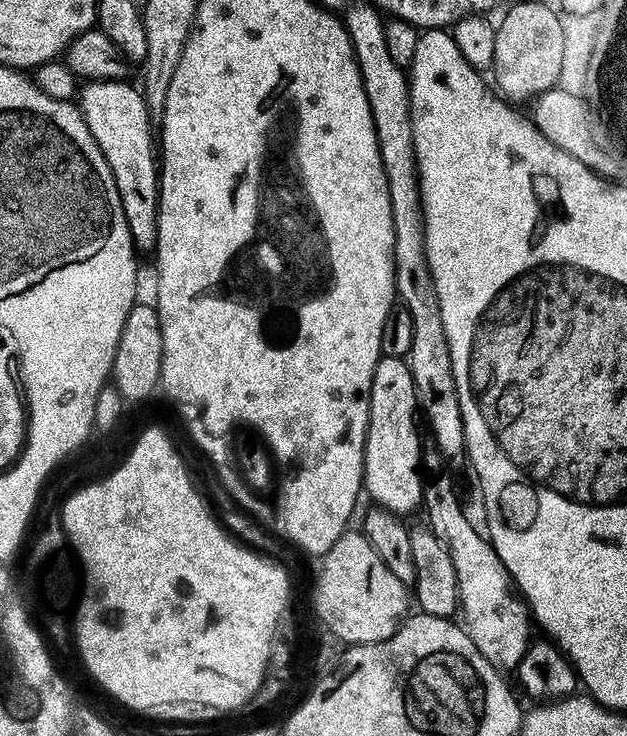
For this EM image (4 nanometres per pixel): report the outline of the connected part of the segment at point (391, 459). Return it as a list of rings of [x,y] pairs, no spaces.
[[[381,355],[376,363],[368,411],[368,433],[364,447],[363,491],[388,512],[404,514],[421,507],[425,482],[422,479],[422,439],[416,429],[418,403],[414,378],[407,363],[396,356]]]

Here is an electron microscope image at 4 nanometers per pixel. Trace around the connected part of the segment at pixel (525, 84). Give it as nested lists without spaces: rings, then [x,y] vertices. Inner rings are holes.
[[[516,4],[505,14],[494,38],[494,73],[495,87],[509,101],[517,102],[532,95],[535,97],[557,87],[559,80],[556,79],[566,65],[563,48],[565,25],[565,21],[560,21],[544,4]]]

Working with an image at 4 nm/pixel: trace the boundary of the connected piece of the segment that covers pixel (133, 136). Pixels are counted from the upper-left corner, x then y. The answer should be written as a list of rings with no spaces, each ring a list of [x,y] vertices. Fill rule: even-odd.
[[[97,80],[88,82],[79,89],[78,107],[83,116],[88,134],[93,145],[100,147],[104,155],[111,183],[116,188],[116,196],[120,199],[120,208],[124,211],[127,227],[137,237],[156,235],[156,206],[158,203],[158,160],[152,157],[152,140],[154,144],[154,130],[152,132],[147,108],[144,105],[144,94],[139,87],[131,88],[124,80]]]

